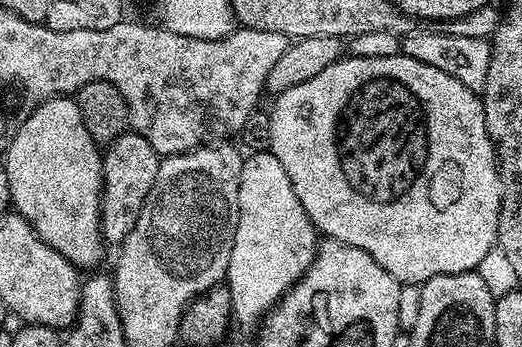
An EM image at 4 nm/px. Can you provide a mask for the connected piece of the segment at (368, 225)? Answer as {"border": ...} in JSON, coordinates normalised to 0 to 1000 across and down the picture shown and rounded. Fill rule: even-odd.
{"border":[[[772,153],[755,164],[674,159],[653,164],[640,187],[617,199],[609,222],[594,222],[594,233],[579,233],[579,245],[563,245],[534,265],[527,285],[529,300],[517,308],[513,424],[521,447],[540,464],[540,487],[548,487],[548,510],[556,510],[563,556],[571,579],[579,579],[579,602],[586,602],[586,625],[594,625],[615,680],[646,689],[709,729],[709,741],[716,741],[716,752],[724,752],[724,764],[732,764],[732,775],[739,775],[739,787],[753,793],[770,821],[810,821],[824,798],[912,781],[923,741],[931,741],[931,729],[952,709],[954,625],[958,582],[966,573],[966,536],[950,464],[950,421],[943,415],[943,398],[931,372],[927,288],[914,265],[893,256],[885,233],[862,222],[862,210],[847,210],[847,199],[830,199]]]}

